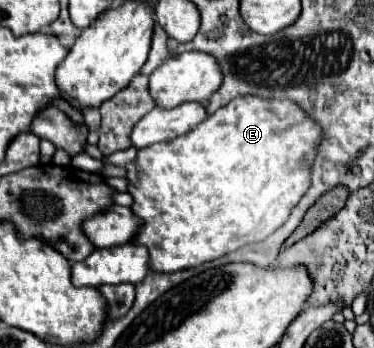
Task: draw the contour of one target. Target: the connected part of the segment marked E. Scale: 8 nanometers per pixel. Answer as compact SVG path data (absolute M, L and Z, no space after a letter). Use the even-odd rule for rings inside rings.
M238 97L230 101L226 107L218 109L214 115L206 117L202 123L198 123L194 129L190 129L186 135L180 135L178 139L170 143L156 143L146 149L140 149L136 159L126 163L126 179L128 179L128 193L132 195L132 213L142 221L140 231L134 235L132 243L144 245L150 253L150 269L154 273L176 273L190 267L198 267L206 261L214 261L218 257L224 257L226 253L232 253L244 245L258 243L266 239L270 233L274 233L290 215L292 207L298 203L298 199L306 193L306 187L310 185L310 159L314 159L314 143L318 143L318 127L310 123L310 117L300 109L294 107L290 101L270 101L270 99L254 99L254 97Z

